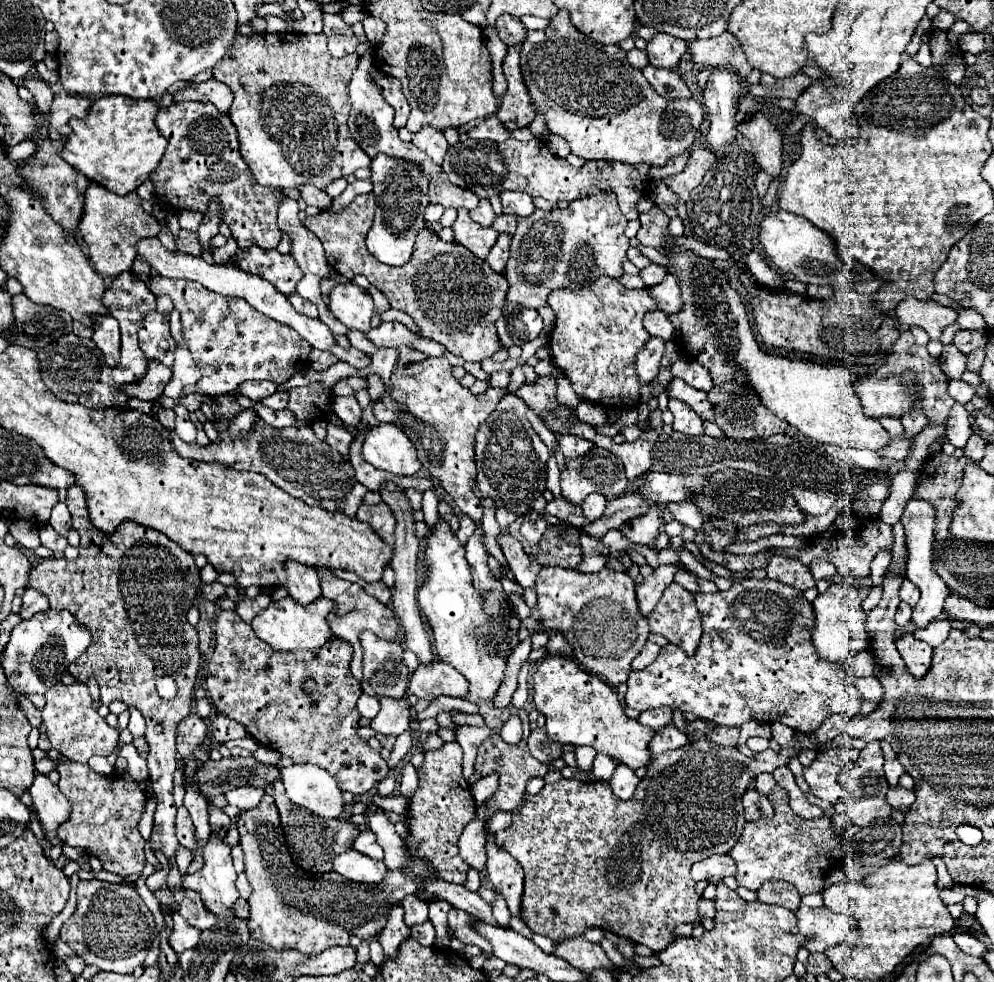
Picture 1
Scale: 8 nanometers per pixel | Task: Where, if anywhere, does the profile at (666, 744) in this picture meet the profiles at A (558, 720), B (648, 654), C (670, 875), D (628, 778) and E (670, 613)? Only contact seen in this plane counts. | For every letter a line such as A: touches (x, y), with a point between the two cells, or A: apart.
A: touches (649, 745)
B: apart
C: touches (674, 748)
D: apart
E: apart

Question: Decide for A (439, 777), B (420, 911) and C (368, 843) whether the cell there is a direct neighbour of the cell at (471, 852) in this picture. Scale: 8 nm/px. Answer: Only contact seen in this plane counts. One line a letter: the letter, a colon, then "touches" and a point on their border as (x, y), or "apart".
A: touches (458, 846)
B: apart
C: apart

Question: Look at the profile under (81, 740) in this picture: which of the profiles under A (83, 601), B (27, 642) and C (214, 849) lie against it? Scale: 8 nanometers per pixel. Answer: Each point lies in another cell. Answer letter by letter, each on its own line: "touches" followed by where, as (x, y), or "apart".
A: touches (147, 768)
B: touches (46, 691)
C: apart

